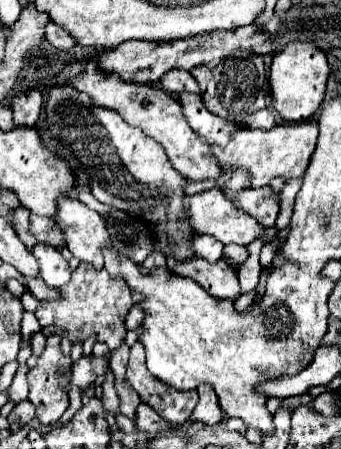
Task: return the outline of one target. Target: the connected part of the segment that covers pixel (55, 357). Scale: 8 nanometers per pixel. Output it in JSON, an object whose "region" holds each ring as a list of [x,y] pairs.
{"region":[[[51,334],[37,366],[27,374],[31,386],[29,400],[39,410],[41,424],[55,424],[69,408],[69,396],[61,386],[61,378],[71,372],[71,366],[71,356],[61,352],[61,334]]]}

